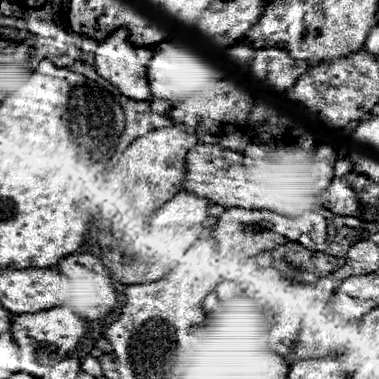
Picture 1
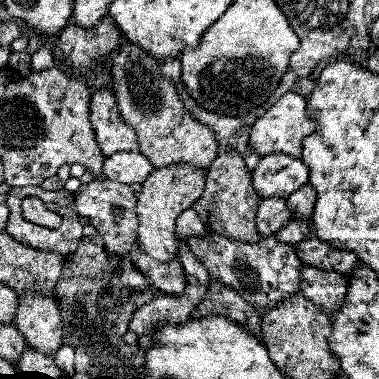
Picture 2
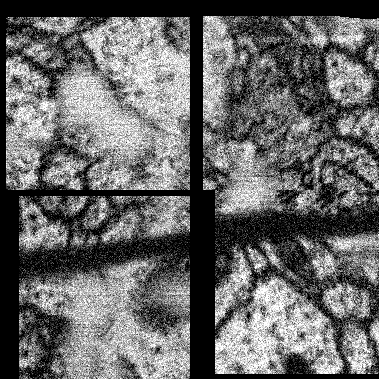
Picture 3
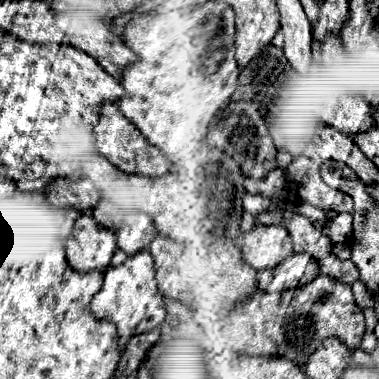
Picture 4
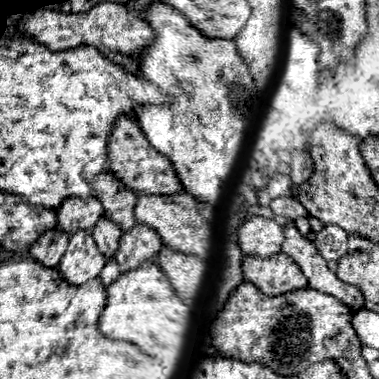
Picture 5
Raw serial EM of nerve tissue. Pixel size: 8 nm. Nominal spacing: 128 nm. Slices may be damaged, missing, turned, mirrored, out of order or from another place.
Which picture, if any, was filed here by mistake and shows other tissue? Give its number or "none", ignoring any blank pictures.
none

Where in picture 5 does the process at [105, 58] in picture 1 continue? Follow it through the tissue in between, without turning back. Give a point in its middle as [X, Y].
[144, 311]

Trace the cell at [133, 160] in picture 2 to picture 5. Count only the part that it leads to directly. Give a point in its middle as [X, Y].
[261, 236]

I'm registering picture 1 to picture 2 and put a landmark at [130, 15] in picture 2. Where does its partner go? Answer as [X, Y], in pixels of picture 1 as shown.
[41, 249]

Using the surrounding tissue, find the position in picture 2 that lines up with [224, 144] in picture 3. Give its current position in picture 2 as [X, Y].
[156, 261]

